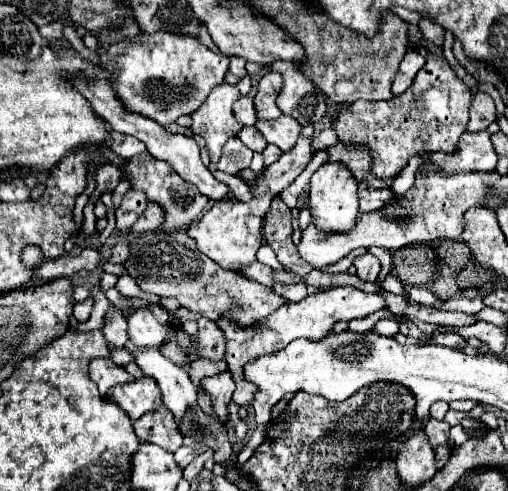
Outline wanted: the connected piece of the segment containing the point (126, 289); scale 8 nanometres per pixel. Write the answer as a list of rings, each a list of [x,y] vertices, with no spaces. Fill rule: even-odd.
[[[123,275],[119,277],[115,288],[123,296],[138,297],[154,304],[160,304],[160,297],[156,296],[155,294],[146,293],[140,290],[135,279],[129,275]]]

